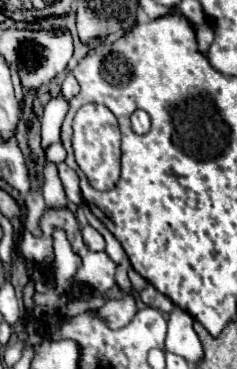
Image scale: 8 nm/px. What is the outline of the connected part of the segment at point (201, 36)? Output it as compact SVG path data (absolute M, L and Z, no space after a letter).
M204 22L204 24L194 24L194 30L196 38L198 38L198 48L200 48L200 52L204 54L204 52L208 50L208 46L212 44L212 40L214 40L212 26L210 26L208 22Z

